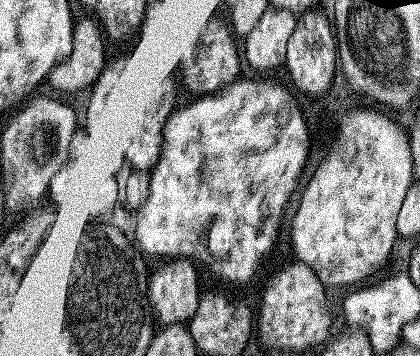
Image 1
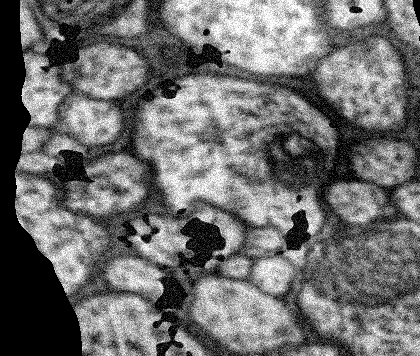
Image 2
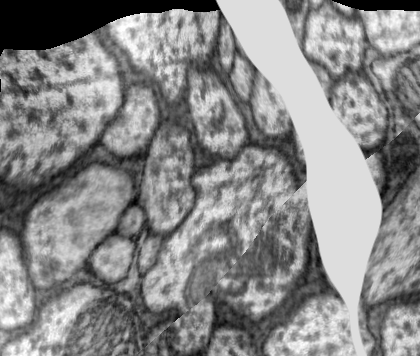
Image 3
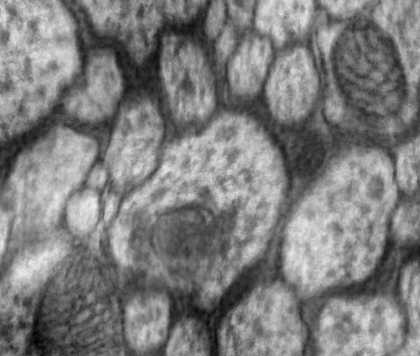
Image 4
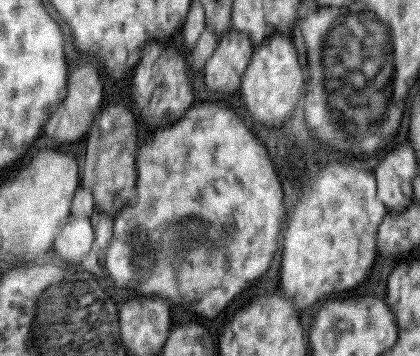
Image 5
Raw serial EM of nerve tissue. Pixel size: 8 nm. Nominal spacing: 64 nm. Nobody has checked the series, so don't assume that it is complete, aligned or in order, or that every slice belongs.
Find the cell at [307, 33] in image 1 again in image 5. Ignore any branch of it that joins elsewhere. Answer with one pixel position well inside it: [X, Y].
[270, 87]

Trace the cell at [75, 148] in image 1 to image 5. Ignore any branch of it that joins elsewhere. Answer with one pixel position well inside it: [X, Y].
[82, 207]

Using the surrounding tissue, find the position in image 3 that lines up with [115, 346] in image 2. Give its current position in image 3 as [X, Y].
[62, 78]

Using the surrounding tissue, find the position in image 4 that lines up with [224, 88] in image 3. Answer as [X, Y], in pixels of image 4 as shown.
[203, 44]

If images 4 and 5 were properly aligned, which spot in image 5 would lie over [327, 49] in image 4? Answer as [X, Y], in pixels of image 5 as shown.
[313, 36]

